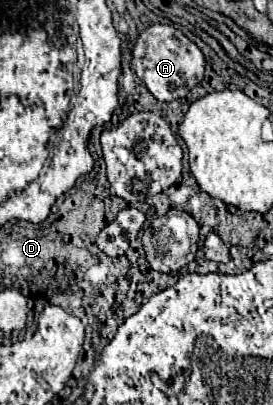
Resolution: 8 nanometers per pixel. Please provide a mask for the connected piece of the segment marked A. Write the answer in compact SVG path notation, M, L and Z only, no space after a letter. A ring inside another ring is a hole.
M155 23L147 27L133 47L133 69L137 77L147 85L157 101L173 101L185 97L201 79L205 71L205 59L201 49L189 41L177 27Z

